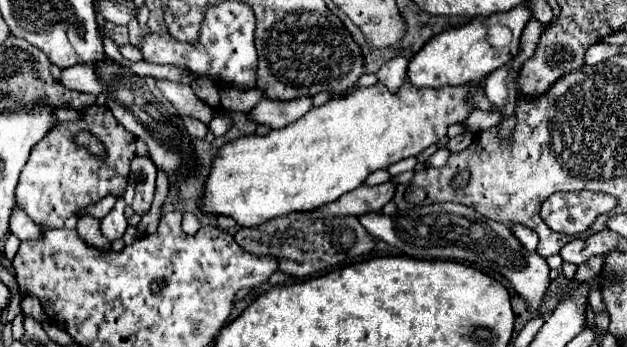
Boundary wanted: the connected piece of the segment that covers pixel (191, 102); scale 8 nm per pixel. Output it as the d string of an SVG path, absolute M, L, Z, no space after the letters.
M158 80L156 86L160 88L160 92L164 94L164 98L174 106L174 110L178 114L188 114L192 118L198 118L200 122L208 124L216 110L208 104L204 104L194 90L190 88L190 84L180 84L180 82L170 82L170 80Z

